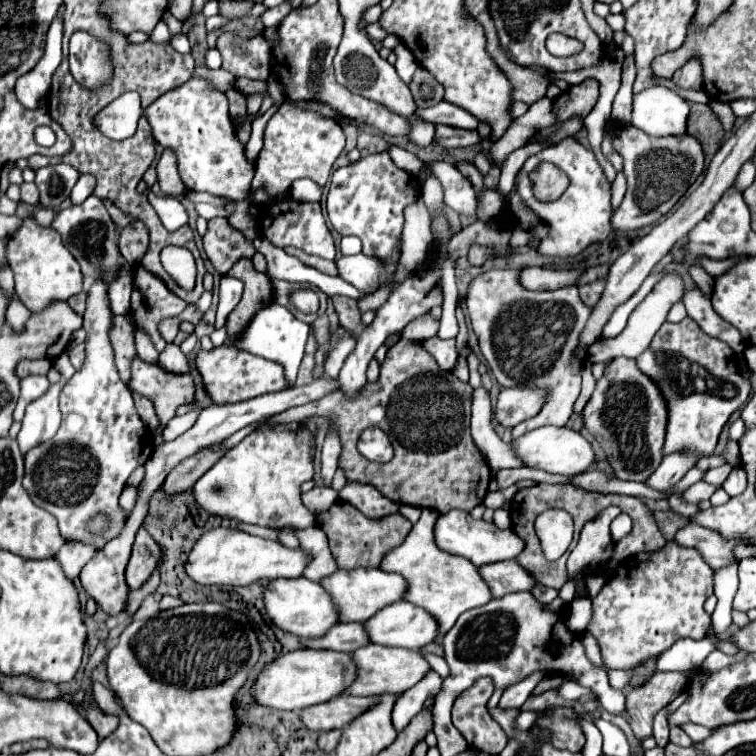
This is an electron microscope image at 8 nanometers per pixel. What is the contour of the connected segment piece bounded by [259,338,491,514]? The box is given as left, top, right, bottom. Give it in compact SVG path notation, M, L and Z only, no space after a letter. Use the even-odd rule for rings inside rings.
M401 338L387 352L385 362L381 364L379 380L375 384L365 384L365 390L361 390L357 398L345 398L341 392L331 392L305 406L295 406L281 414L275 414L259 428L299 422L315 414L323 416L333 422L339 432L343 446L339 468L345 472L347 480L371 484L397 504L433 508L441 514L449 510L469 512L483 502L485 488L491 480L491 468L487 466L469 432L471 402L473 386L469 386L469 382L461 382L453 372L445 374L437 362L433 362L433 358L421 350L421 342ZM377 406L381 406L385 412L379 420L379 426L391 436L397 456L397 462L389 462L385 466L367 462L357 450L359 434L365 428L375 426L371 420L371 410ZM389 406L391 420L387 416Z

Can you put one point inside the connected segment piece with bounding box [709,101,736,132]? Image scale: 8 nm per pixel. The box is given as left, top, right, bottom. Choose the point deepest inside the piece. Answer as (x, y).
(723, 110)

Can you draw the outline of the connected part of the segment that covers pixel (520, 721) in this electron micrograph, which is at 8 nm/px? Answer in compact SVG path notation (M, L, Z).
M519 712L519 716L513 722L513 730L517 730L517 732L529 730L533 726L535 718L537 718L537 712Z

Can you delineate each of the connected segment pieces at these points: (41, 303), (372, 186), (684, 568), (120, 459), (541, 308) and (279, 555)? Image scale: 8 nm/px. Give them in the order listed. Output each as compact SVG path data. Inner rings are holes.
M31 216L23 218L21 226L9 236L7 262L15 274L17 296L33 314L45 310L53 302L65 302L83 290L83 276L77 260L63 246L57 230L37 224L37 220Z
M387 152L371 154L333 172L327 196L327 214L341 236L357 236L363 242L363 254L381 262L397 262L401 254L403 210L419 198L419 182L409 172L395 166Z
M669 540L663 548L655 552L639 552L623 560L615 576L603 584L599 594L593 598L593 620L587 632L593 634L601 648L601 658L605 668L633 670L647 662L649 658L659 656L663 650L671 648L681 638L701 640L707 636L711 626L711 616L703 610L707 596L713 594L713 570L703 560L695 548L685 548L675 540Z
M93 282L83 316L83 328L87 332L85 366L63 386L61 428L53 440L43 442L25 454L23 476L23 488L29 498L57 518L63 540L87 544L91 538L97 550L101 550L123 530L127 512L119 506L119 496L131 472L139 464L147 462L153 452L153 438L133 406L131 390L119 378L115 368L113 348L107 334L109 326L111 312L107 302L107 282ZM93 514L109 514L113 524L109 532L97 538L85 530L85 522Z
M521 268L517 270L489 270L477 276L467 292L467 308L473 330L479 340L481 354L485 356L489 370L497 378L501 386L519 386L519 388L545 388L547 398L541 412L513 428L513 438L519 438L539 426L565 426L573 414L573 404L581 392L581 364L587 358L587 350L579 348L579 336L593 312L593 308L585 306L579 298L577 286L559 288L553 292L533 292L521 286Z
M213 528L205 532L193 546L187 560L187 574L199 584L221 584L221 586L249 586L253 582L271 582L277 578L299 578L309 566L311 558L303 548L287 548L275 540L265 540L237 528Z

